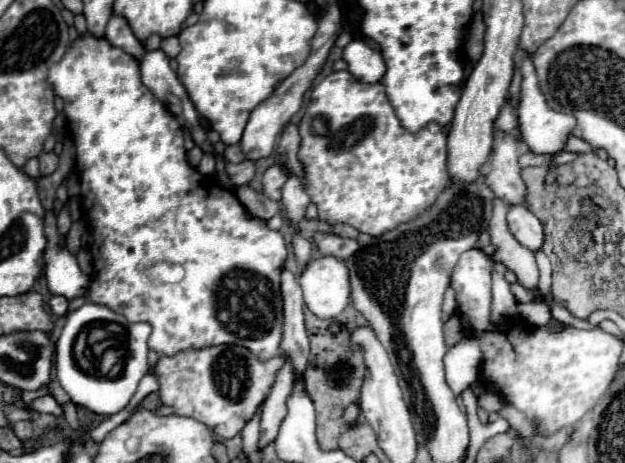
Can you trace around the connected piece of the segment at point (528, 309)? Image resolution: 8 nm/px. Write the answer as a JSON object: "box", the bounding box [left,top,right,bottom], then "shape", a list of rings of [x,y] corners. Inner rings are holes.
{"box":[517,299,551,327],"shape":[[[543,299],[533,303],[521,303],[517,307],[517,315],[527,327],[543,327],[551,319],[549,305]]]}

